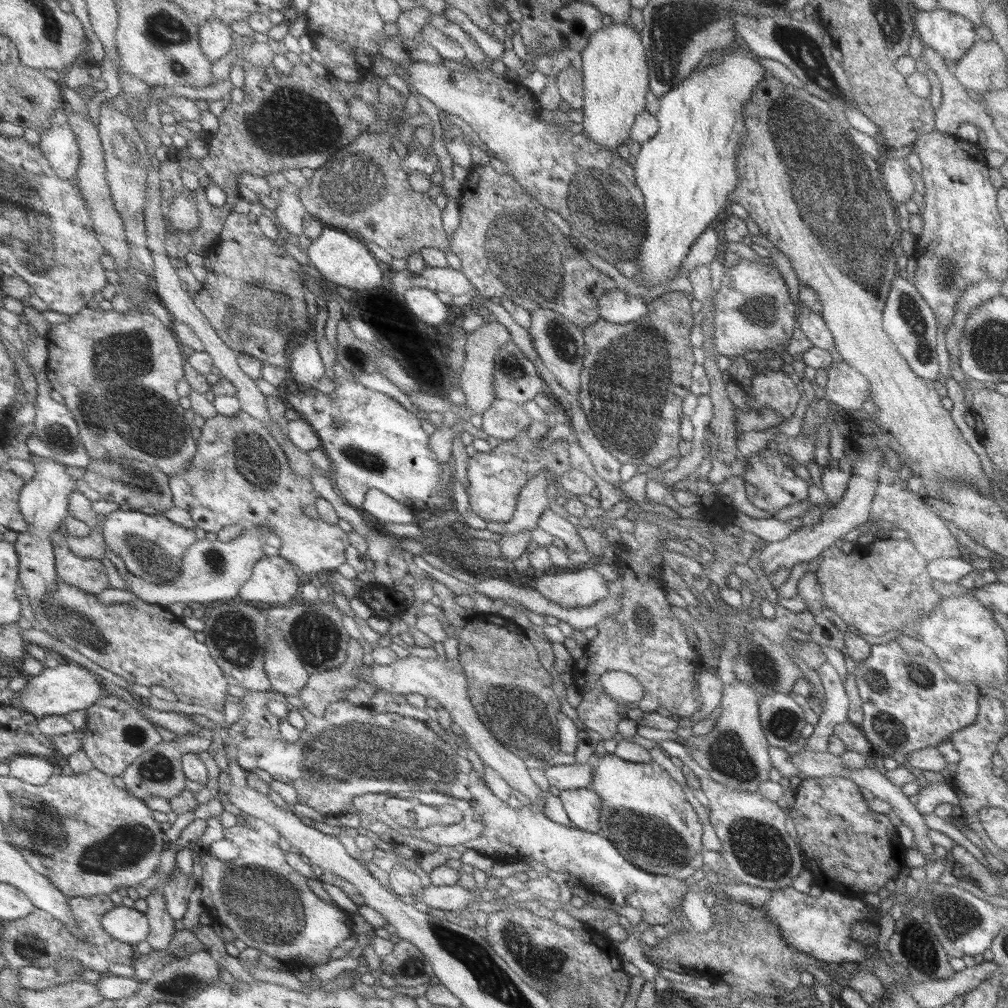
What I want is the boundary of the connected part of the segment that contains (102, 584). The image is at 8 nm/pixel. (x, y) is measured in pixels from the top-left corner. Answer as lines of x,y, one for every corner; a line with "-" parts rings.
65,530
54,534
54,544
57,550
58,572
60,580
66,581
92,594
100,594
106,588
112,588
110,576
102,559
82,558
72,550

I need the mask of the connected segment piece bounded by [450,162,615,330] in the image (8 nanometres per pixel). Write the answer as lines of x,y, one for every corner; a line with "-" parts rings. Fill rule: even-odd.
490,162
477,164
475,168
470,171
469,179
465,183
464,191
466,190
472,190
472,194
474,194
474,196
478,196
478,198
468,198
468,202
470,202
470,204
461,204
463,218
459,230
451,240
450,248
453,253
460,256
460,259
463,261
463,272
472,282
472,285
478,290
478,294
480,294
480,296
484,296
484,298
488,299
494,298
494,296
499,298
504,297
530,312
538,308
547,308
551,311
558,312
558,315
564,316
566,320
575,324
576,327
582,330
590,327
590,324
596,322
600,318
598,314
598,300
605,292
615,289
615,282
606,276
606,274
602,274
602,272
589,264
587,260
581,256
581,249
574,246
569,238
566,238
566,236
558,232
558,228
546,218
546,208
542,207
540,201
536,200
534,197
530,197
529,193
526,193
525,189
521,188
516,177
496,172
496,170
490,166

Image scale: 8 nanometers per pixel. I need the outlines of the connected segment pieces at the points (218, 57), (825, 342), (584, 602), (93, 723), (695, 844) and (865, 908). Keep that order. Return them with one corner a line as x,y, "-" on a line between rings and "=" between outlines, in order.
212,19
200,26
202,46
212,63
222,61
231,54
234,46
234,30
222,19
=
800,303
798,307
796,322
798,322
798,328
806,335
815,349
824,349
829,352
834,350
834,342
831,333
825,326
824,319
821,315
810,311
808,307
804,307
804,303
=
591,565
536,580
536,592
565,608
590,606
609,595
606,580
=
111,695
108,698
103,697
87,711
88,720
83,748
94,762
95,768
109,773
110,776
122,777
126,769
140,756
164,742
160,734
162,730
146,718
140,709
136,710
122,698
=
607,753
601,758
594,757
592,766
590,787
600,797
601,804
600,831
597,834
612,841
626,860
656,876
673,876
680,868
689,866
697,853
705,851
702,847
703,826
686,799
682,786
656,762
637,764
=
784,887
772,890
770,900
759,903
758,907
764,911
764,917
770,917
788,947
800,951
819,962
834,963
836,966
843,963
872,962
868,954
866,945
852,938
852,926
854,924
864,924
867,922
879,928
881,911
879,907
868,905
861,898
850,898
832,890
824,890
821,896
814,897
794,889
794,887

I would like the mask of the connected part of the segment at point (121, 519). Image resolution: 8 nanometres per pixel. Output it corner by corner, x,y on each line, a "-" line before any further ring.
122,509
108,515
104,522
104,534
110,550
126,561
130,573
146,579
150,583
168,583
182,575
186,551
198,542
196,530
185,528
172,522
163,513
124,511

